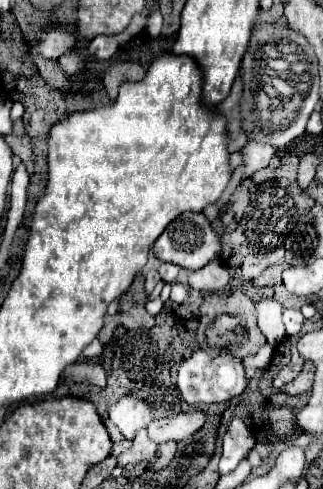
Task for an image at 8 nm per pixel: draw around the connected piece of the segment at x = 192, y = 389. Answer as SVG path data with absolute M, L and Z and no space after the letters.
M195 351L189 359L185 359L179 367L177 375L177 389L187 403L225 403L237 395L243 393L247 385L245 369L239 357L221 353L221 355L209 355L207 351Z

